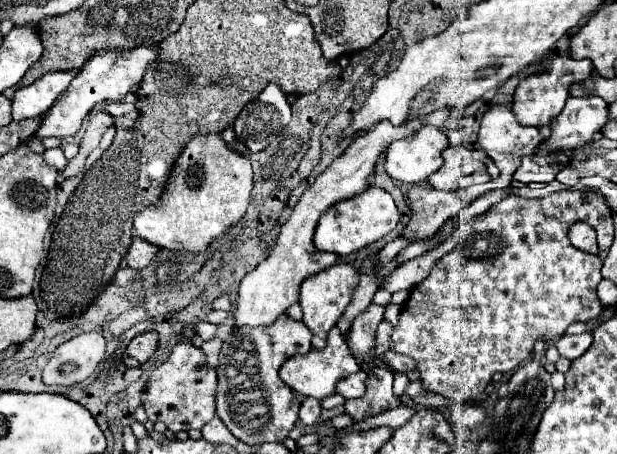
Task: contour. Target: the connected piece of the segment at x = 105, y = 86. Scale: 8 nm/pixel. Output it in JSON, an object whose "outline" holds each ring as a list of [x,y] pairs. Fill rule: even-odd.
{"outline":[[[139,46],[131,52],[121,52],[121,50],[111,50],[111,52],[101,52],[99,56],[91,56],[87,66],[75,76],[75,80],[69,84],[67,92],[63,92],[55,104],[47,110],[47,114],[41,120],[41,126],[33,134],[33,138],[43,140],[49,136],[55,138],[69,138],[75,136],[77,130],[83,124],[85,114],[89,114],[95,106],[103,104],[105,100],[123,100],[125,94],[137,92],[139,82],[147,74],[149,66],[159,58],[159,48],[157,46]]]}

